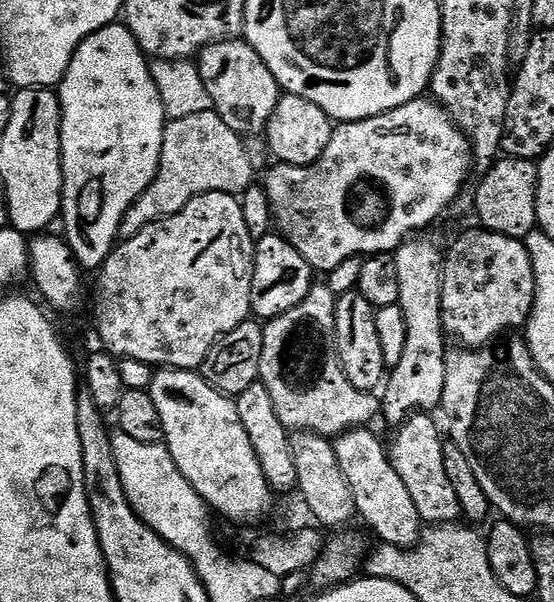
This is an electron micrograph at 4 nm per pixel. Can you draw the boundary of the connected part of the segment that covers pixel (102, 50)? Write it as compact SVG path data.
M124 23L108 25L99 31L95 31L87 39L83 39L81 46L74 51L71 63L65 72L65 77L60 83L59 96L61 98L61 170L63 171L59 217L62 222L65 220L63 237L68 242L71 251L74 253L74 259L80 265L80 268L85 271L87 269L96 271L109 258L111 251L118 244L121 237L123 215L127 215L127 211L137 202L139 195L143 195L143 191L147 191L147 187L151 187L151 183L159 171L167 118L163 111L163 103L159 99L159 91L155 91L155 79L151 79L147 54L139 47L135 35L129 30L129 26Z

